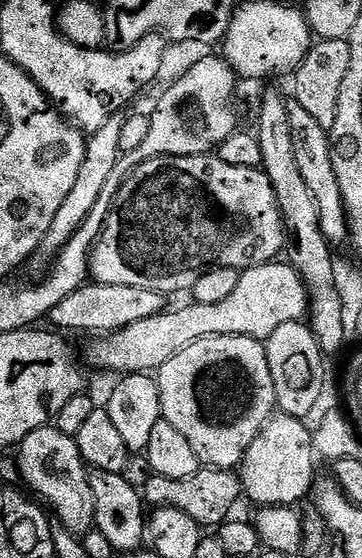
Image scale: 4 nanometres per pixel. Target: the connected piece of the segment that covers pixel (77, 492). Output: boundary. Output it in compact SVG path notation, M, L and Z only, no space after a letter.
M56 427L36 429L21 440L19 452L20 480L25 480L38 493L36 496L52 510L55 517L57 512L56 520L72 533L84 535L90 532L94 528L95 495L91 495L90 470L81 457L76 440L63 435L63 431Z

